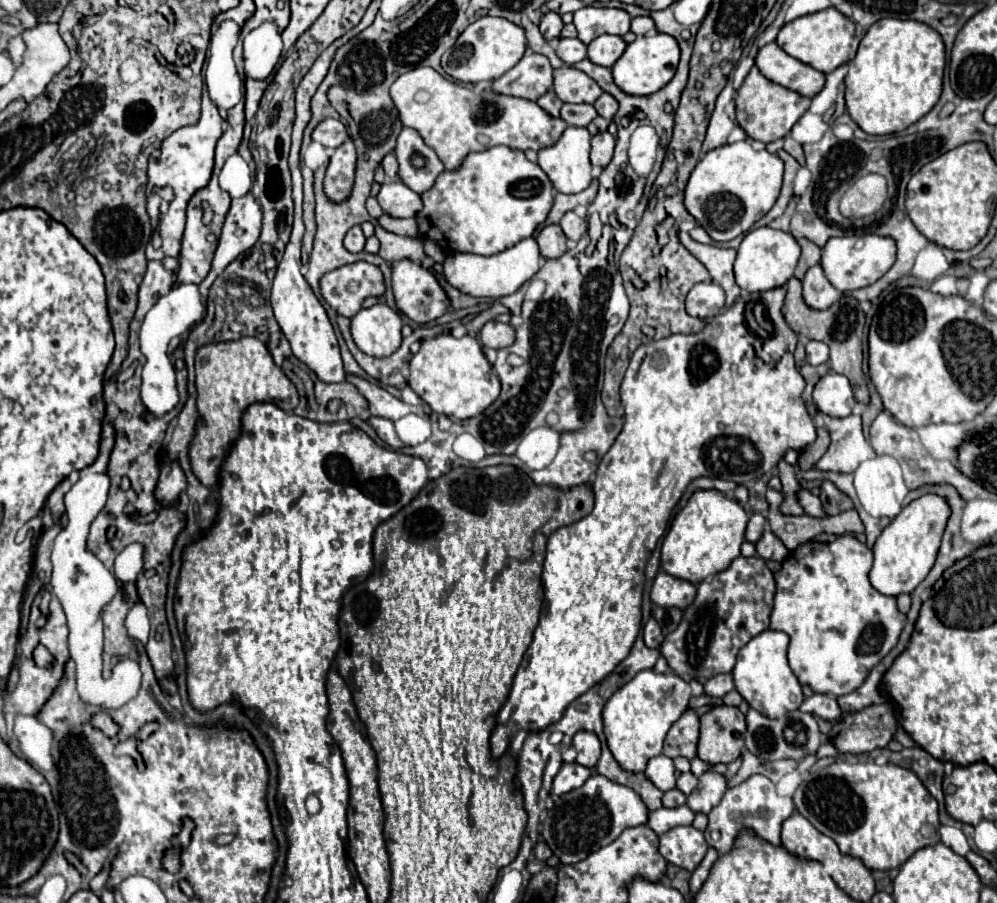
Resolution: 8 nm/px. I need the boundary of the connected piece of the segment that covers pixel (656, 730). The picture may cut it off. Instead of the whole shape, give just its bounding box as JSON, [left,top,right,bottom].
[603,670,691,772]

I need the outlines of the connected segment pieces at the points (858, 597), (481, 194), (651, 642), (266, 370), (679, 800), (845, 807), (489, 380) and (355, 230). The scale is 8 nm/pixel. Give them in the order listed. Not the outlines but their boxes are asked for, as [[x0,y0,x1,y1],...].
[[771,534,907,696],[415,146,553,256],[643,618,663,648],[189,336,299,488],[663,788,685,808],[793,762,939,870],[409,334,501,420],[345,226,365,252]]

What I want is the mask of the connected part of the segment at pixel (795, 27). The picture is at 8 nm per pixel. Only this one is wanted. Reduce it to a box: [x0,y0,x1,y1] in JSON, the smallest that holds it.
[777,8,855,74]

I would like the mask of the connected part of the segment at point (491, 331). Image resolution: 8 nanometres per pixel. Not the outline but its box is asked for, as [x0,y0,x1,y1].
[479,322,515,350]

